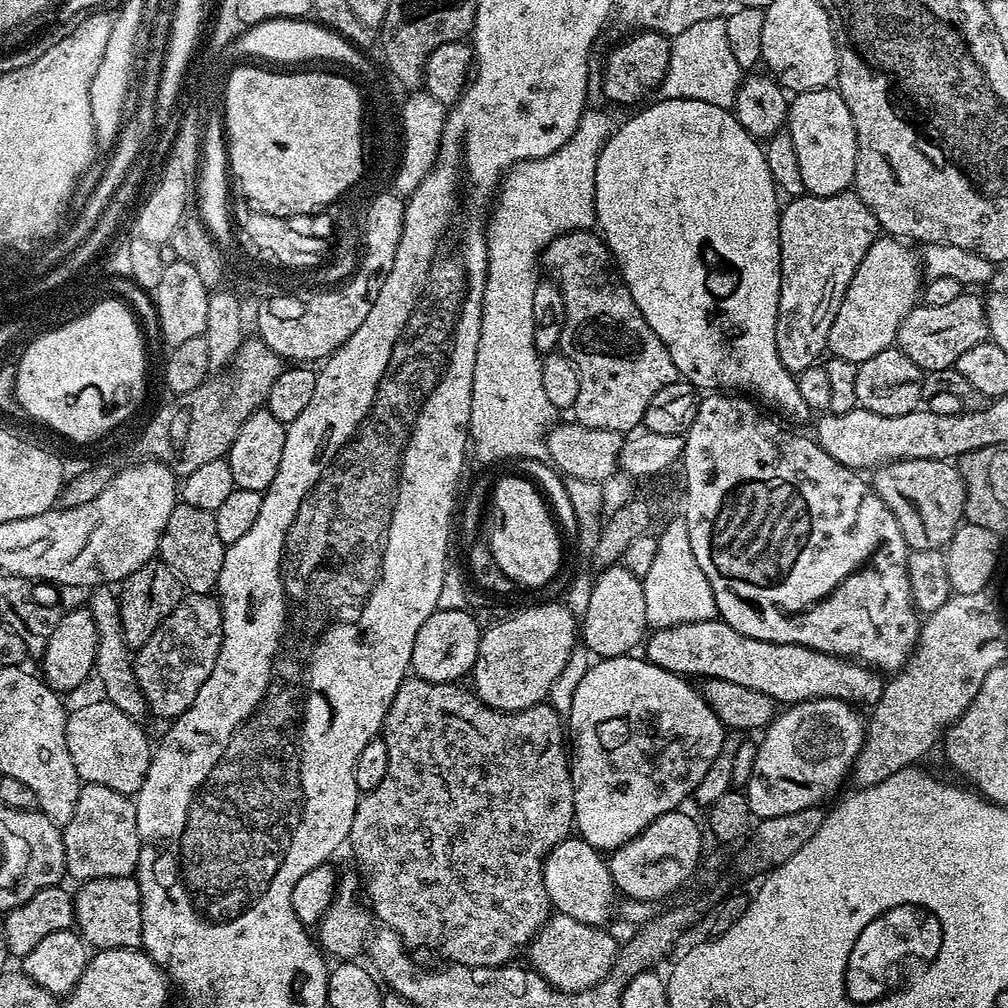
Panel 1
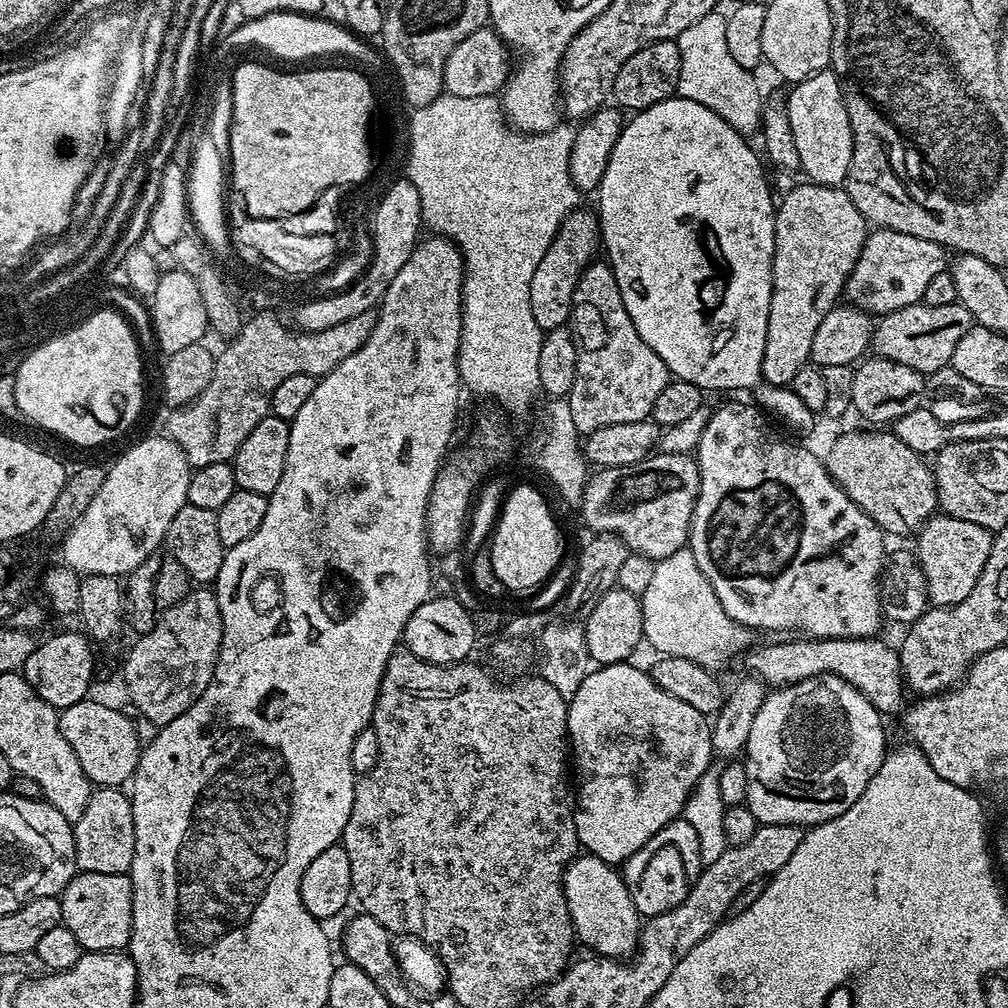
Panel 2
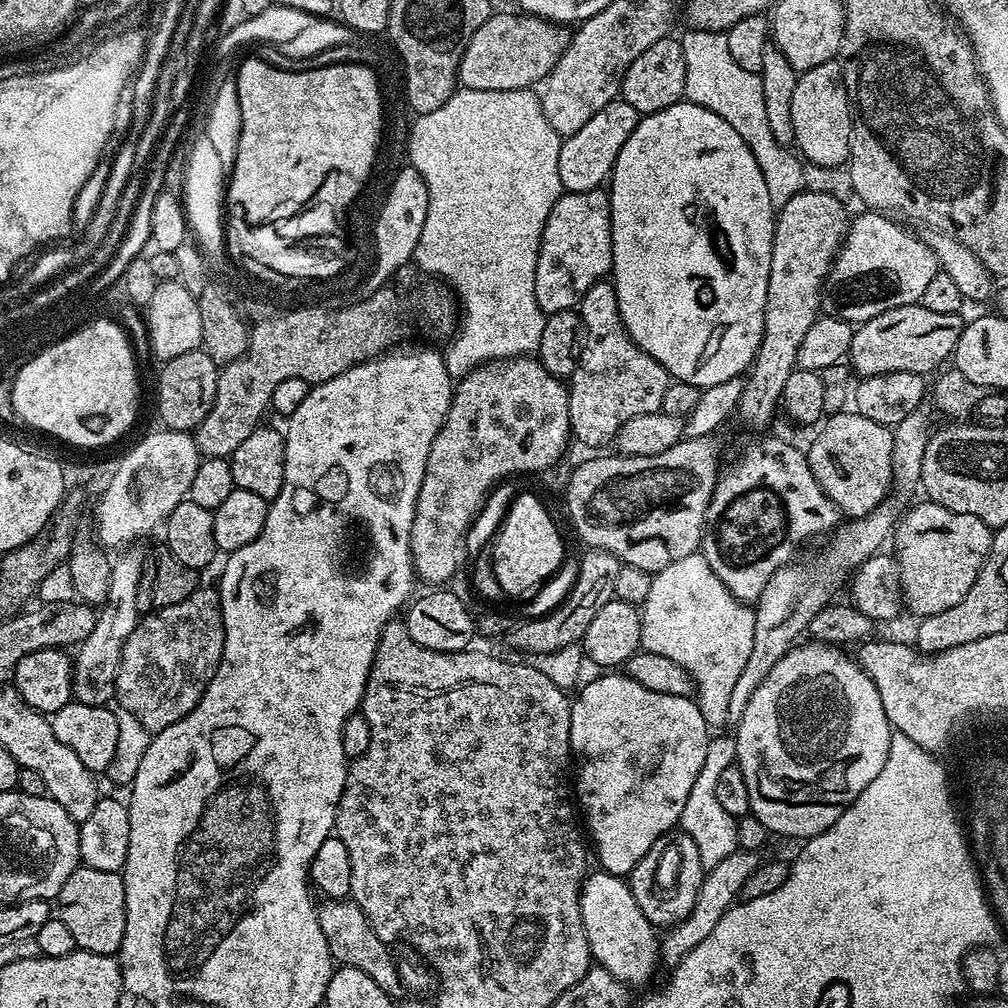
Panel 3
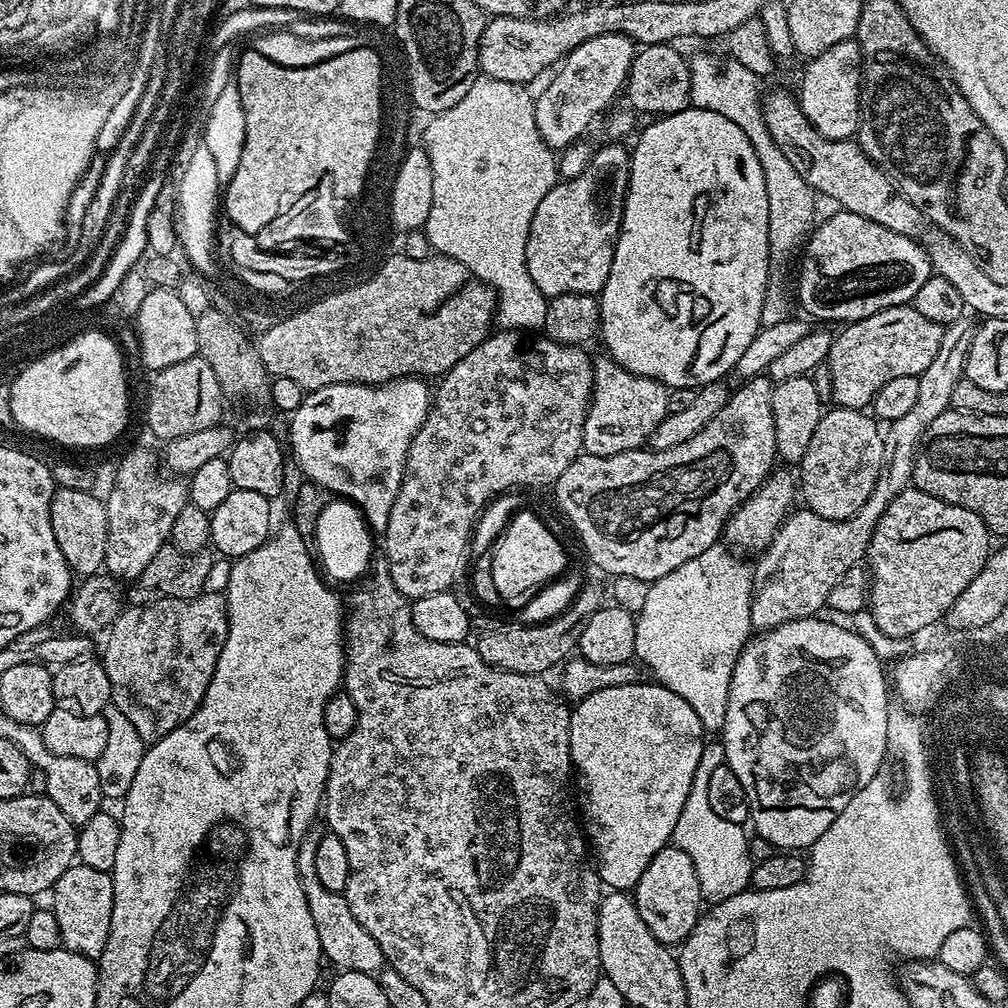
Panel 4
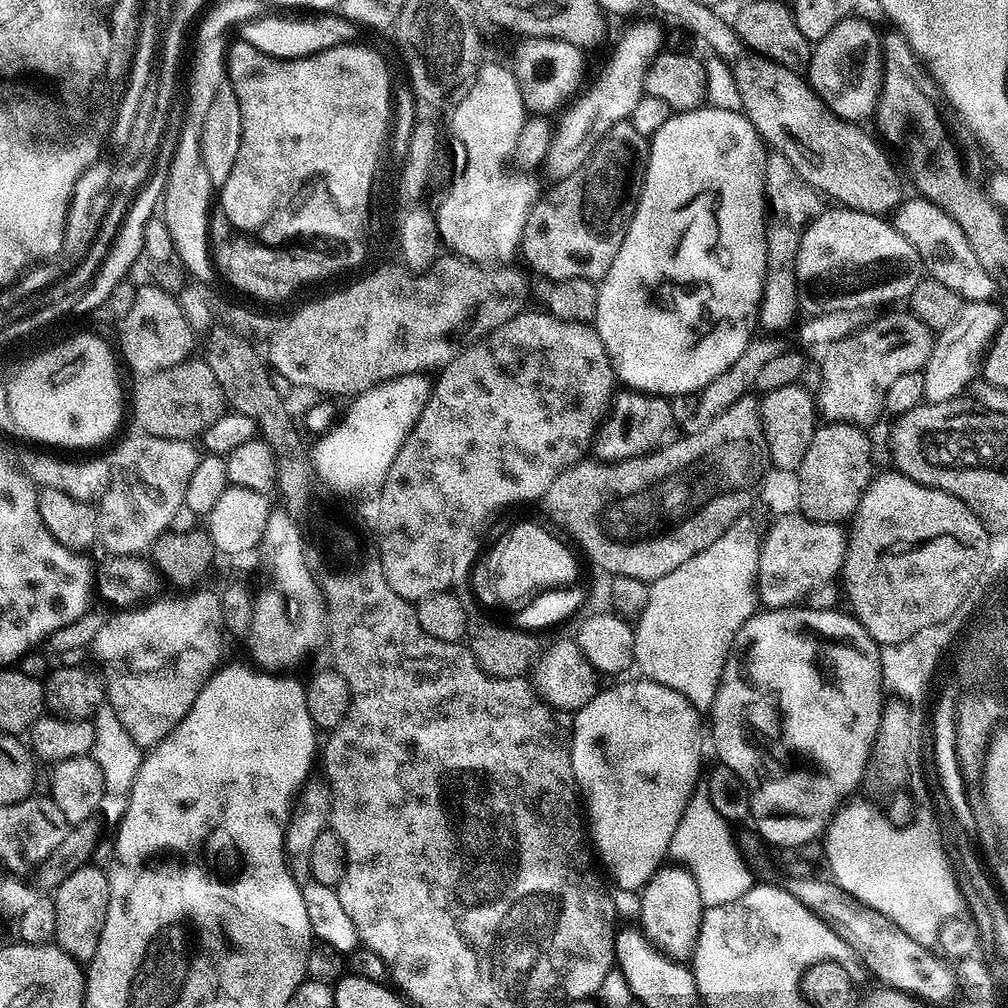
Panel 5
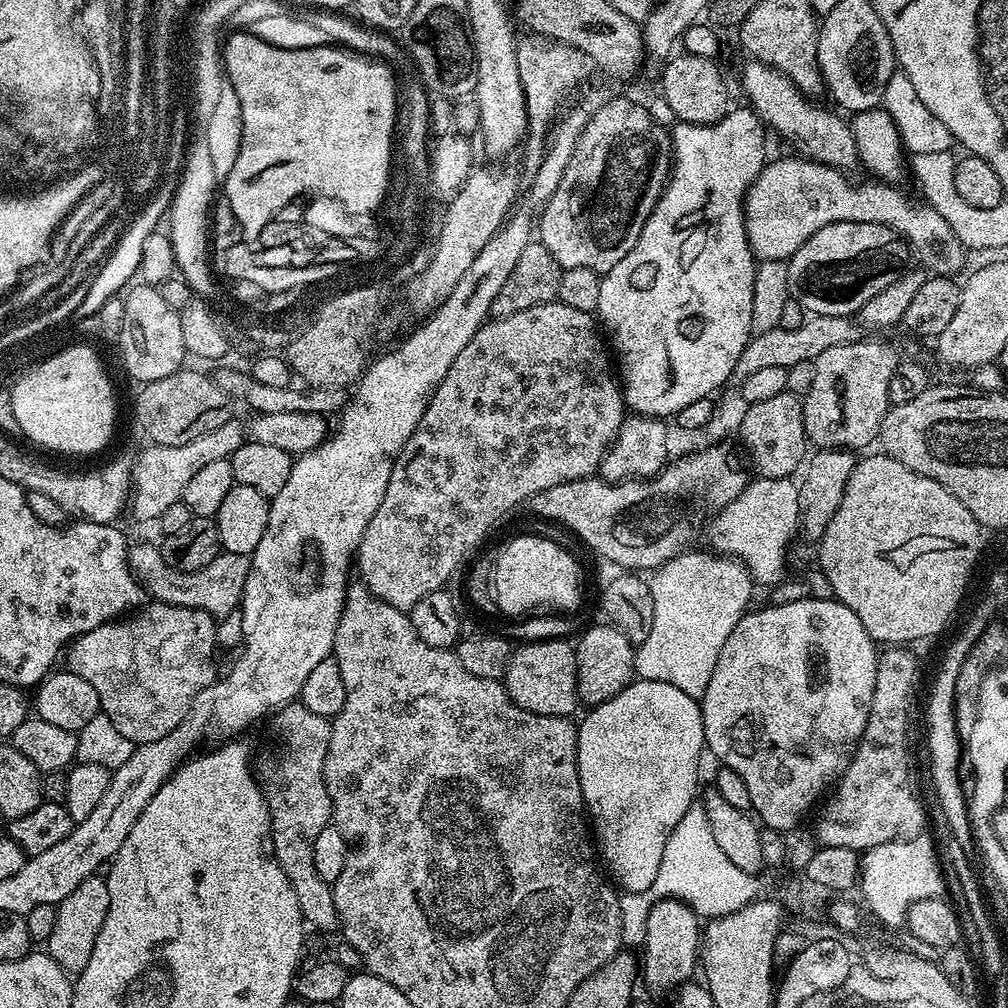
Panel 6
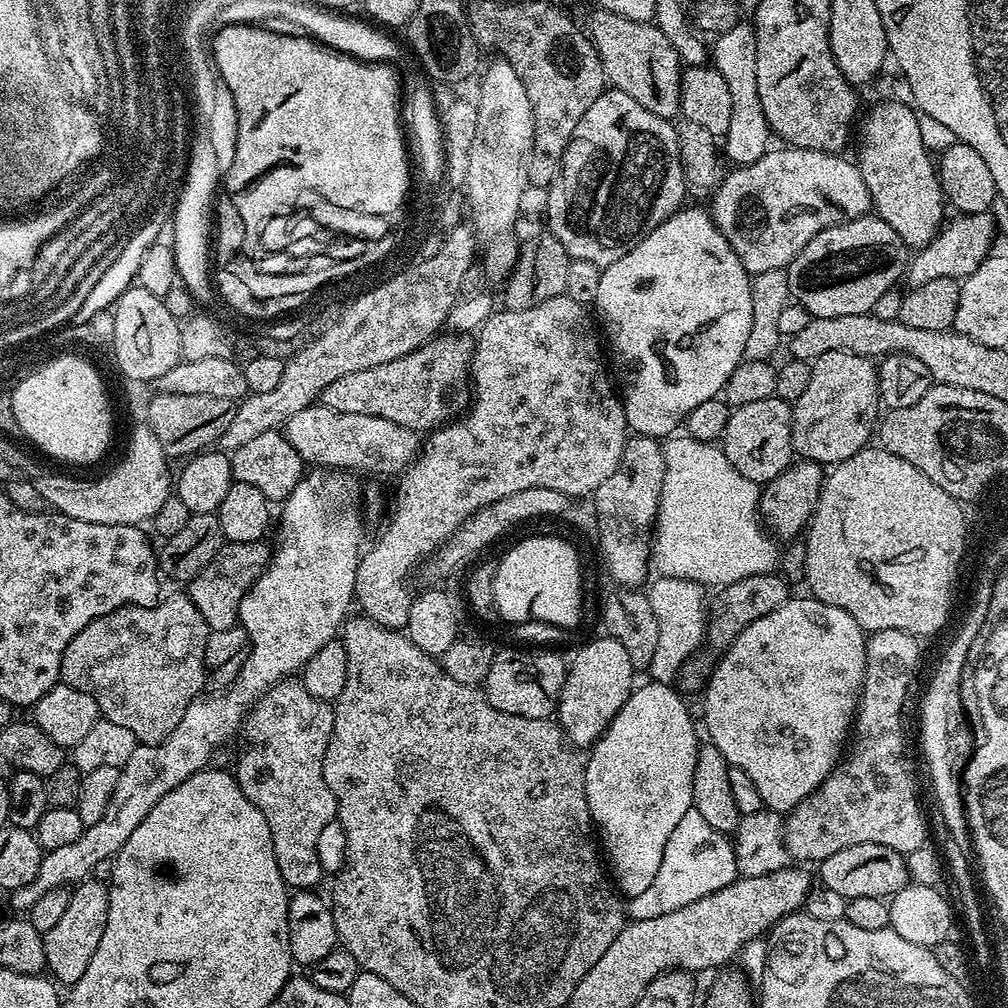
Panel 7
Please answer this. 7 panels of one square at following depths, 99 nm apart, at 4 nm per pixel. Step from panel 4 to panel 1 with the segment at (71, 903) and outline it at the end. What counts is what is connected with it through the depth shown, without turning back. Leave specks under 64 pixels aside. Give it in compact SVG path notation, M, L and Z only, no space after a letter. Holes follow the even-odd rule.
M135 875L118 878L94 878L75 889L75 927L93 949L135 948L142 945L142 902L140 884Z

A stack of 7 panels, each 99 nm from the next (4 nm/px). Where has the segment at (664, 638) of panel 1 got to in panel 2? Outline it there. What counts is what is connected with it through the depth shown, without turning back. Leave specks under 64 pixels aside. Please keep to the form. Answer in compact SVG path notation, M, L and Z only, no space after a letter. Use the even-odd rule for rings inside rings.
M792 638L785 644L764 644L761 648L753 647L747 653L748 668L753 677L764 681L768 686L783 686L786 684L803 684L815 681L822 676L837 676L850 686L854 686L882 714L896 712L904 700L906 685L900 671L900 654L895 647L883 644L880 638L865 638L863 640L822 640L819 638Z

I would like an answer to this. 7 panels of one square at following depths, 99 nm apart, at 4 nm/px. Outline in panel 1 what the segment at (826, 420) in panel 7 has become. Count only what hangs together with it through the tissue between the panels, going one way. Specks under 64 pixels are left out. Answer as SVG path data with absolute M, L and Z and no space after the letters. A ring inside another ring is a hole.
M961 291L958 298L943 306L912 308L897 329L895 347L905 352L910 362L917 364L925 373L953 367L956 360L970 350L970 346L978 346L989 339L984 300L968 292L971 291Z

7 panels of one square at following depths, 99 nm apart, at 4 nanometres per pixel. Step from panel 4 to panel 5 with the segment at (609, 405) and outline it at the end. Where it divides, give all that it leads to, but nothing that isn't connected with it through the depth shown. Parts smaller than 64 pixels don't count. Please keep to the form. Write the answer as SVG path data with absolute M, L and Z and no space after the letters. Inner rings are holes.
M620 390L615 393L610 411L604 417L594 441L595 459L617 464L628 458L646 456L665 443L668 431L674 428L671 403L663 396L648 396L645 392Z

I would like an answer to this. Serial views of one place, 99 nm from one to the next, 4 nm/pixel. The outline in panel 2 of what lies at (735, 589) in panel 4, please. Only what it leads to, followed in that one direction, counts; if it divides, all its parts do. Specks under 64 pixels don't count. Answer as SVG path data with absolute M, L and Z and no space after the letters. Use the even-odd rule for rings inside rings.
M691 547L679 548L674 554L656 561L650 586L644 591L640 605L644 615L644 640L664 656L690 658L690 662L698 662L703 668L721 670L720 668L727 666L731 656L738 655L740 651L743 653L753 643L751 642L753 633L734 618L730 618L726 610L722 610L722 602L718 602L718 594L714 594L714 586L710 586L706 574L698 570L698 562Z

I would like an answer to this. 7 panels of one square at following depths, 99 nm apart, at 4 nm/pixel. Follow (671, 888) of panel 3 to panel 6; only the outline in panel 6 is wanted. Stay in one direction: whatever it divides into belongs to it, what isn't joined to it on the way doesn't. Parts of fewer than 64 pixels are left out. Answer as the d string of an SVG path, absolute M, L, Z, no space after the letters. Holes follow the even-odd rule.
M657 900L646 918L642 933L642 984L656 996L667 997L698 972L698 953L702 948L702 920L689 904L680 900Z

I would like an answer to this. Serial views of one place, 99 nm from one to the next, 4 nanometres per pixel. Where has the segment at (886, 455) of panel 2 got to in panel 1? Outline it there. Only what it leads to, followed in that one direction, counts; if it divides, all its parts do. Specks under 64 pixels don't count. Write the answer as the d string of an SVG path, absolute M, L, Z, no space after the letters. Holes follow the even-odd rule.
M936 459L896 460L880 465L870 476L870 485L895 516L911 551L945 547L961 523L965 502L964 480L949 461Z

